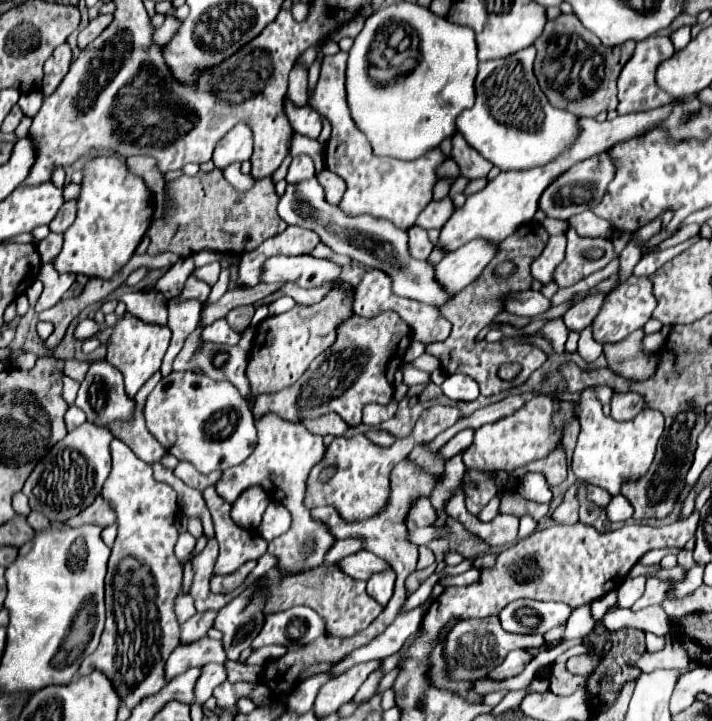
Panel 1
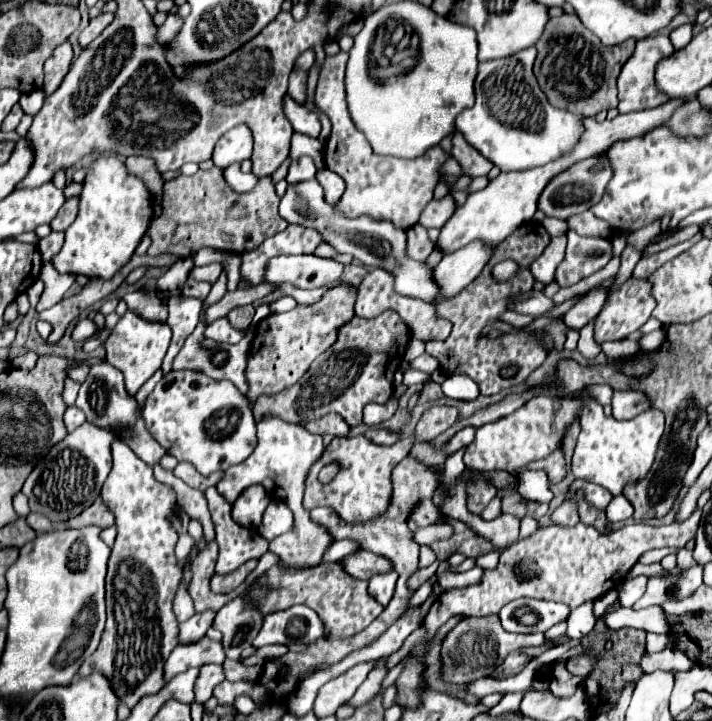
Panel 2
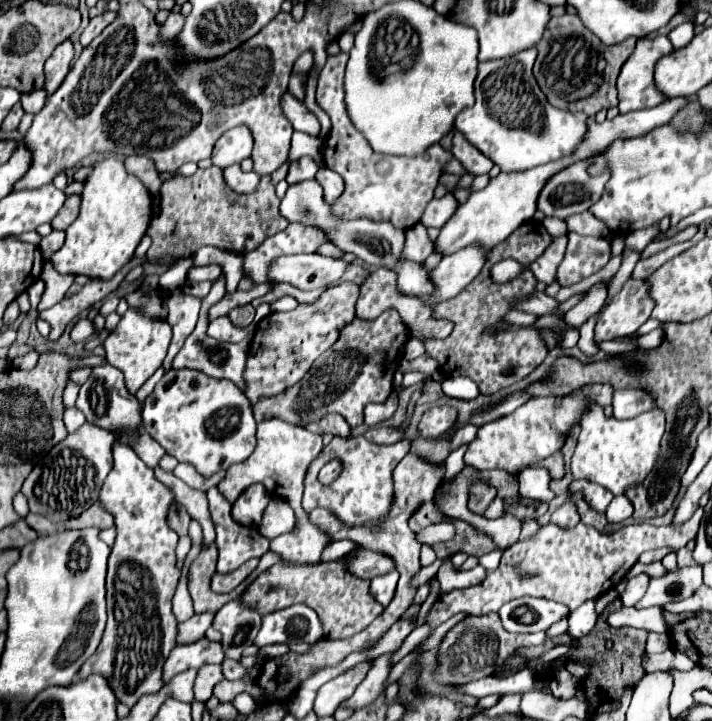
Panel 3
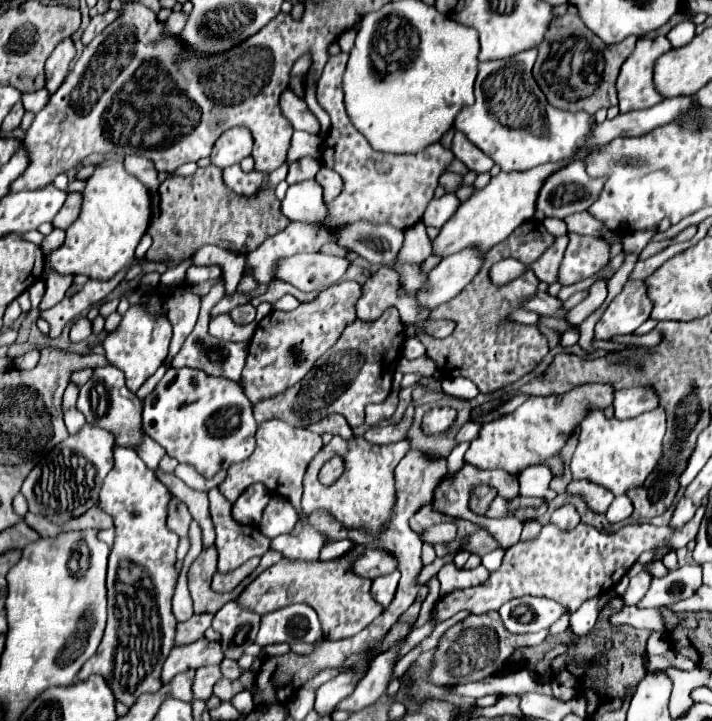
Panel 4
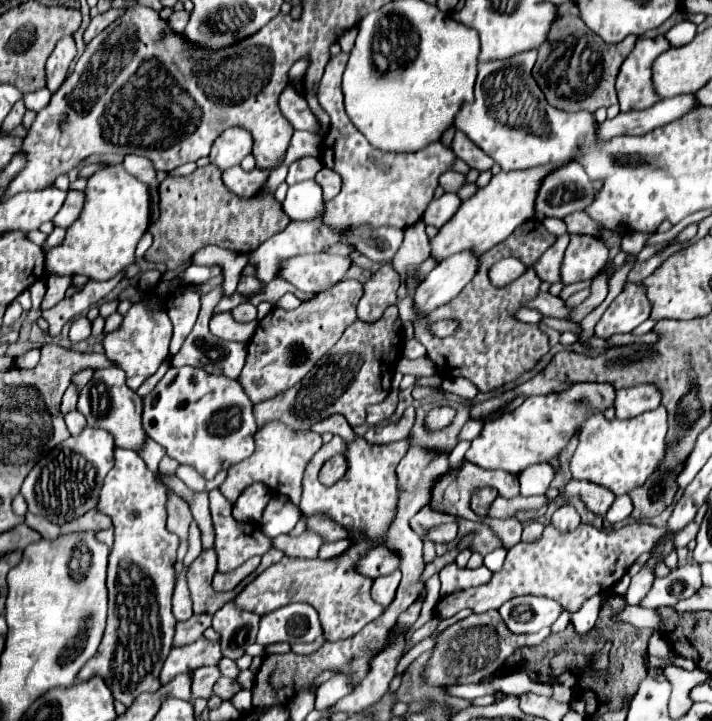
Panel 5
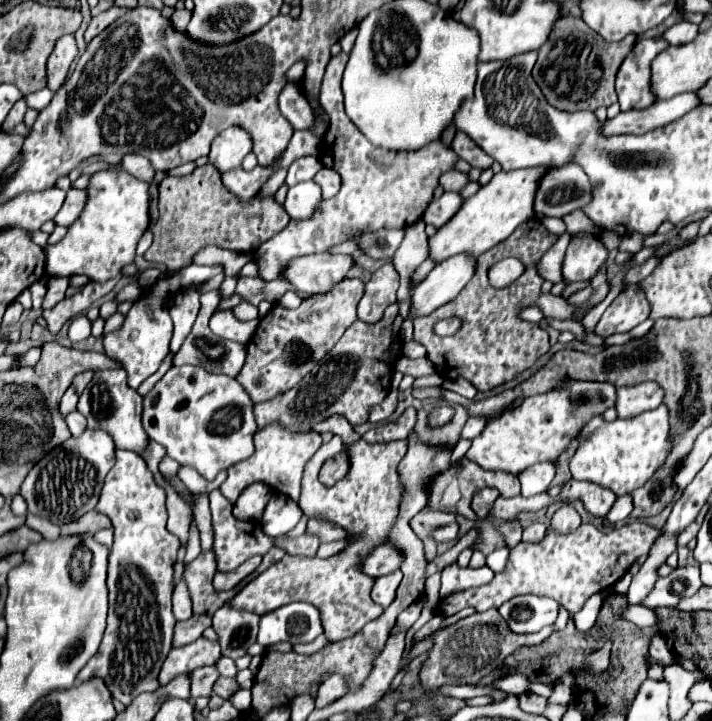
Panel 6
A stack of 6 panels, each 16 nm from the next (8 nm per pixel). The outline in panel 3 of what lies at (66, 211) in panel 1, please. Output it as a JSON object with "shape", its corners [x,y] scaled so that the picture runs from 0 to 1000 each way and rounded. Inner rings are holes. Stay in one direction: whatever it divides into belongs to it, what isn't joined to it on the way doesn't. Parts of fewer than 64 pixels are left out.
{"shape":[[[98,272],[93,275],[90,286],[84,288],[84,294],[76,300],[76,305],[70,308],[73,319],[93,319],[110,300],[110,288],[112,288],[112,272]]]}

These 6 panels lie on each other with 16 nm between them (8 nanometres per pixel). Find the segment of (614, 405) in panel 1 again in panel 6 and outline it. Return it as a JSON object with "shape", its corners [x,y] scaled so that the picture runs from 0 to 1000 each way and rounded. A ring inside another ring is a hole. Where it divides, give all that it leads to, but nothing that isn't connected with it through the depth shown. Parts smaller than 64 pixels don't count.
{"shape":[[[896,533],[868,541],[865,571],[868,580],[890,580],[907,569],[919,569],[930,560],[930,544],[924,533]]]}

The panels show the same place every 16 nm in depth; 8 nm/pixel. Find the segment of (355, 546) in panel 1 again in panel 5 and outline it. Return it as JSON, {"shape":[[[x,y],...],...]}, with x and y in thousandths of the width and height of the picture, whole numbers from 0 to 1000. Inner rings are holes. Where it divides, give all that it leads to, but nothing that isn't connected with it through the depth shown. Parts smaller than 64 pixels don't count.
{"shape":[[[478,749],[478,752],[461,752],[449,760],[449,774],[461,777],[466,771],[478,771],[478,766],[486,766],[492,760],[492,749]]]}

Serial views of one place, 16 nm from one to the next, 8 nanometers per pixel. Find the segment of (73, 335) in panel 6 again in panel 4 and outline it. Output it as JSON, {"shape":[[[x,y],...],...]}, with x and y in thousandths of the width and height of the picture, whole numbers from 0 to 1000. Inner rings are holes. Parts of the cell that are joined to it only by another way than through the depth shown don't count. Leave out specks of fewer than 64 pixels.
{"shape":[[[110,441],[98,458],[98,472],[115,474],[115,472],[124,472],[126,463],[129,463],[129,447],[124,441]]]}

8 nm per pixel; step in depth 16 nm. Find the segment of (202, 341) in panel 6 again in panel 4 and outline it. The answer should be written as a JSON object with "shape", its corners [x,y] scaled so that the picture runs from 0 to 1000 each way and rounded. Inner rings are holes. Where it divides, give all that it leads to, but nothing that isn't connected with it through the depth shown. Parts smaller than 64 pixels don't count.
{"shape":[[[309,388],[306,394],[298,397],[298,402],[284,413],[284,430],[281,430],[281,441],[275,447],[275,455],[270,458],[270,463],[261,469],[256,485],[247,491],[247,497],[242,499],[244,510],[278,510],[287,513],[292,521],[312,521],[312,524],[323,524],[331,533],[340,535],[340,510],[346,505],[346,477],[329,477],[329,474],[312,474],[303,469],[292,466],[292,433],[298,427],[298,422],[303,422],[309,413],[315,411],[315,388]]]}

